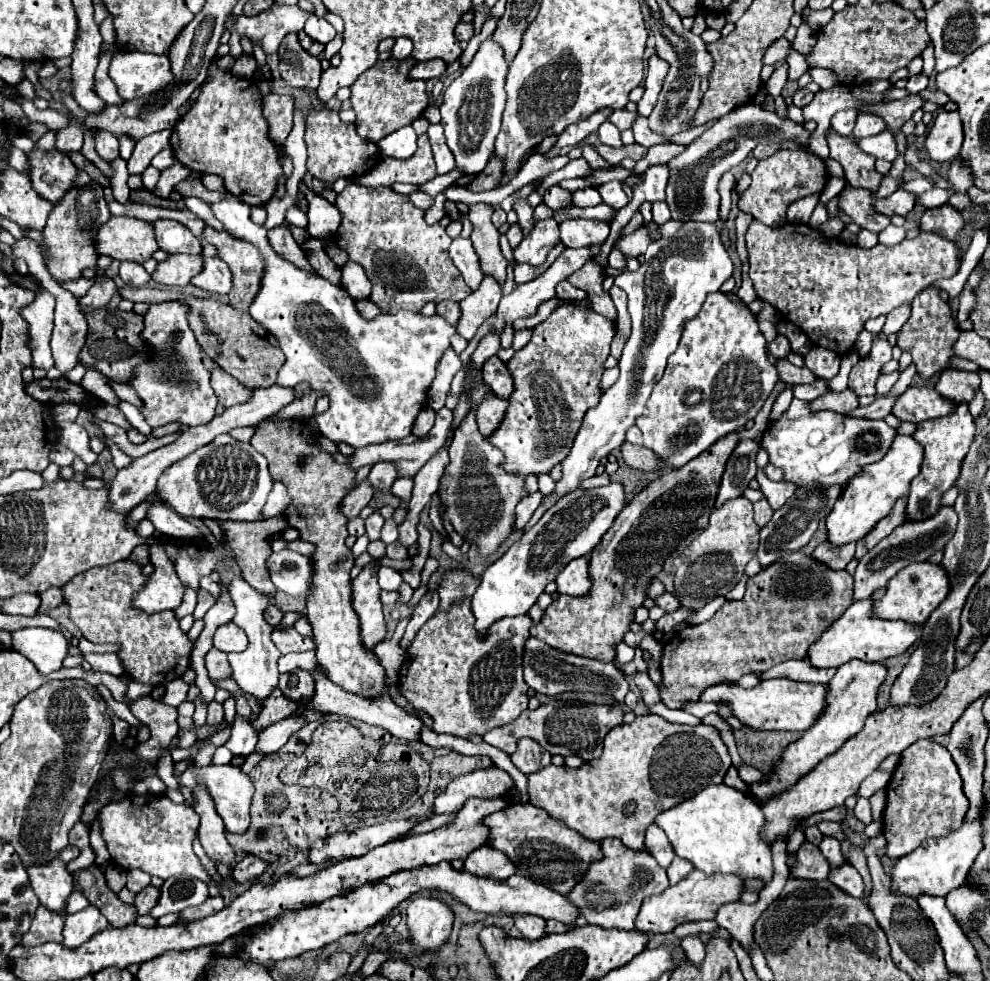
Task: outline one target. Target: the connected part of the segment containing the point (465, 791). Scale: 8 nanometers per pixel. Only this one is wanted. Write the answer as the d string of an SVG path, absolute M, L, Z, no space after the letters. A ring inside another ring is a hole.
M496 766L458 776L448 784L446 792L436 798L434 814L460 810L468 798L502 798L508 794L512 784L512 778Z

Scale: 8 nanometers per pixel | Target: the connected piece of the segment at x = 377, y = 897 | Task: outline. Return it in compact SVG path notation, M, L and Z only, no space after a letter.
M440 862L440 866L420 866L420 870L400 870L400 874L390 874L380 882L368 882L344 896L336 896L330 898L328 902L320 902L320 906L290 910L288 914L282 914L280 918L272 920L272 924L260 926L244 946L244 952L260 964L266 964L270 960L276 962L284 958L296 958L302 952L338 942L346 934L366 932L380 920L388 918L394 912L394 908L398 908L400 902L408 900L410 896L422 890L446 892L456 902L466 904L470 910L484 912L484 914L532 914L544 920L558 920L568 926L574 926L574 920L578 916L578 908L568 898L546 886L532 882L526 876L514 874L512 878L498 882L490 878L472 876L464 870L454 870L450 862Z

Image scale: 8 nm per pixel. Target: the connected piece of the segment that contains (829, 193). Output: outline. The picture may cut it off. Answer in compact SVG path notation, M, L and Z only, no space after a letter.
M830 177L824 189L820 193L819 202L827 204L833 197L837 196L846 185L844 178Z

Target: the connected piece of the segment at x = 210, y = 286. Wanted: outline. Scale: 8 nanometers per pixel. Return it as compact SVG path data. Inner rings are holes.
M206 258L204 270L196 278L192 278L192 284L206 290L206 292L214 292L214 294L224 296L232 288L232 272L224 260Z

